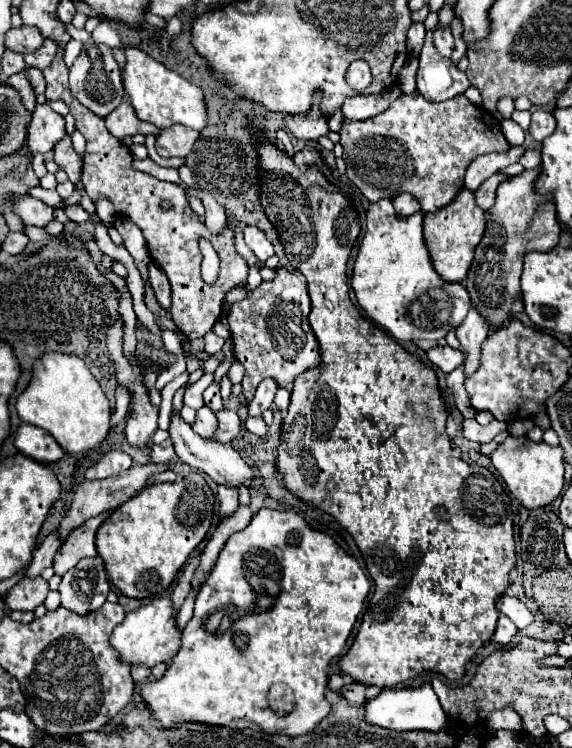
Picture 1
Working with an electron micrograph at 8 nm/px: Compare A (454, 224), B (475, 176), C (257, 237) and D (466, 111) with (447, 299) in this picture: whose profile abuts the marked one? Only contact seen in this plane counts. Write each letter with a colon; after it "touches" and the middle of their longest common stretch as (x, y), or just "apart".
A: touches (431, 260)
B: apart
C: apart
D: touches (379, 199)

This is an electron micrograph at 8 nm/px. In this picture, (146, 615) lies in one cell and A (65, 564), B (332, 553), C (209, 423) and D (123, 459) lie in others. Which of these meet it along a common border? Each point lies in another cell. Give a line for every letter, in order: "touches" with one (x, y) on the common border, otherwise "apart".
A: apart
B: touches (179, 648)
C: apart
D: apart

